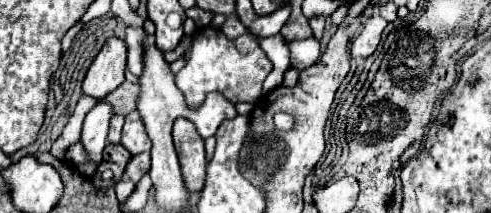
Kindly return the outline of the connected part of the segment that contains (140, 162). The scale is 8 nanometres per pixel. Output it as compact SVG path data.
M149 152L137 154L137 156L133 156L133 158L129 160L129 164L127 164L127 168L125 168L125 174L127 174L133 182L139 182L141 176L143 176L145 172L149 172L149 164L151 164Z

